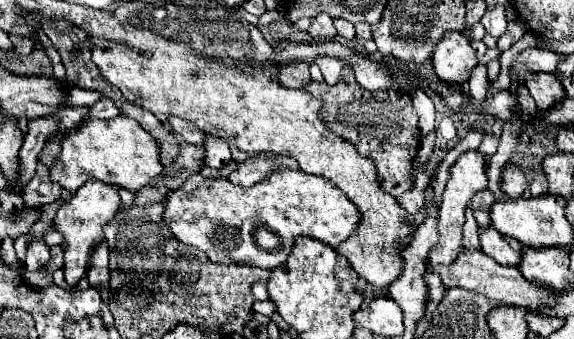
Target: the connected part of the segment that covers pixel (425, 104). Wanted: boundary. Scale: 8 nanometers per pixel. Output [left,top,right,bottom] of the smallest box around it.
[413,90,435,136]

